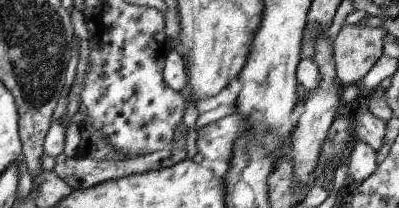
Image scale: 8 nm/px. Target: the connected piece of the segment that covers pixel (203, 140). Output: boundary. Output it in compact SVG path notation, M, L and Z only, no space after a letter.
M237 112L211 122L197 130L196 146L205 163L224 158L230 164L234 141L249 127Z

